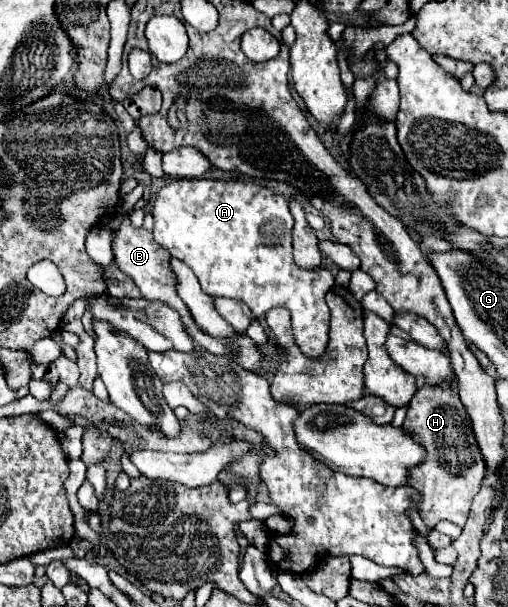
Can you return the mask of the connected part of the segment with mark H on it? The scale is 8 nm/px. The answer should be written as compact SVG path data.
M424 386L418 389L407 407L404 425L428 451L426 461L410 469L408 477L408 483L424 497L420 517L428 527L434 527L442 519L464 525L468 519L472 497L478 493L484 479L486 465L478 445L474 443L470 419L464 405L460 403L458 393L438 387Z

